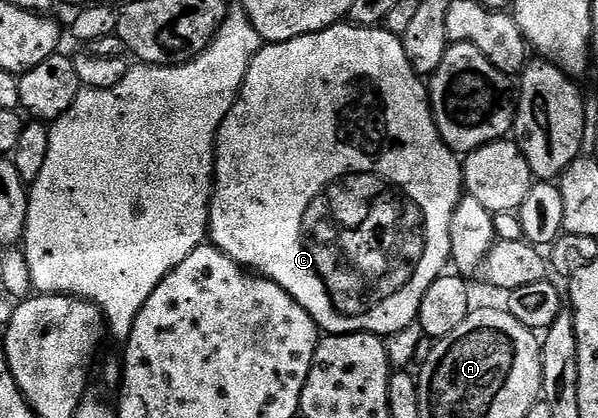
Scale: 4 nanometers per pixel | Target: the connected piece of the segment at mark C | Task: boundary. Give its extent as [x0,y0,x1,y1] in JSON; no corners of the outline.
[208,24,464,336]

